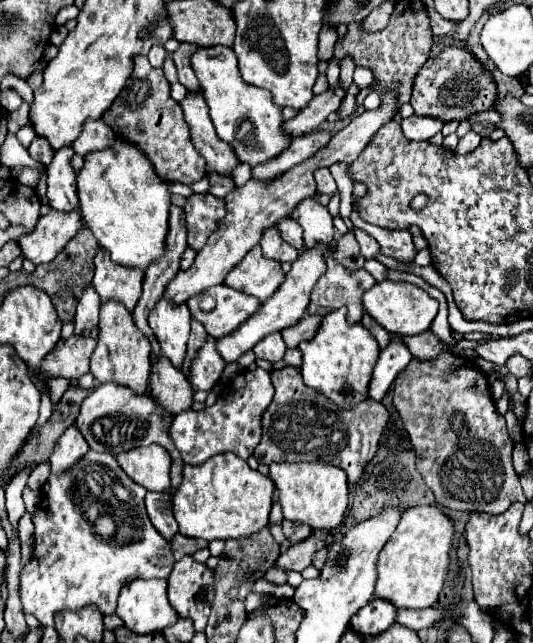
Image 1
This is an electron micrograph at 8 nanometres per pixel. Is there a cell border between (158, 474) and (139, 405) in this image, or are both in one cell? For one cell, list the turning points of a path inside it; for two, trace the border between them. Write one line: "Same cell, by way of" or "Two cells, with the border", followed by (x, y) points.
Two cells, with the border (115, 455), (139, 448), (140, 446), (147, 446), (153, 443), (161, 444), (172, 455), (171, 488), (169, 491)

